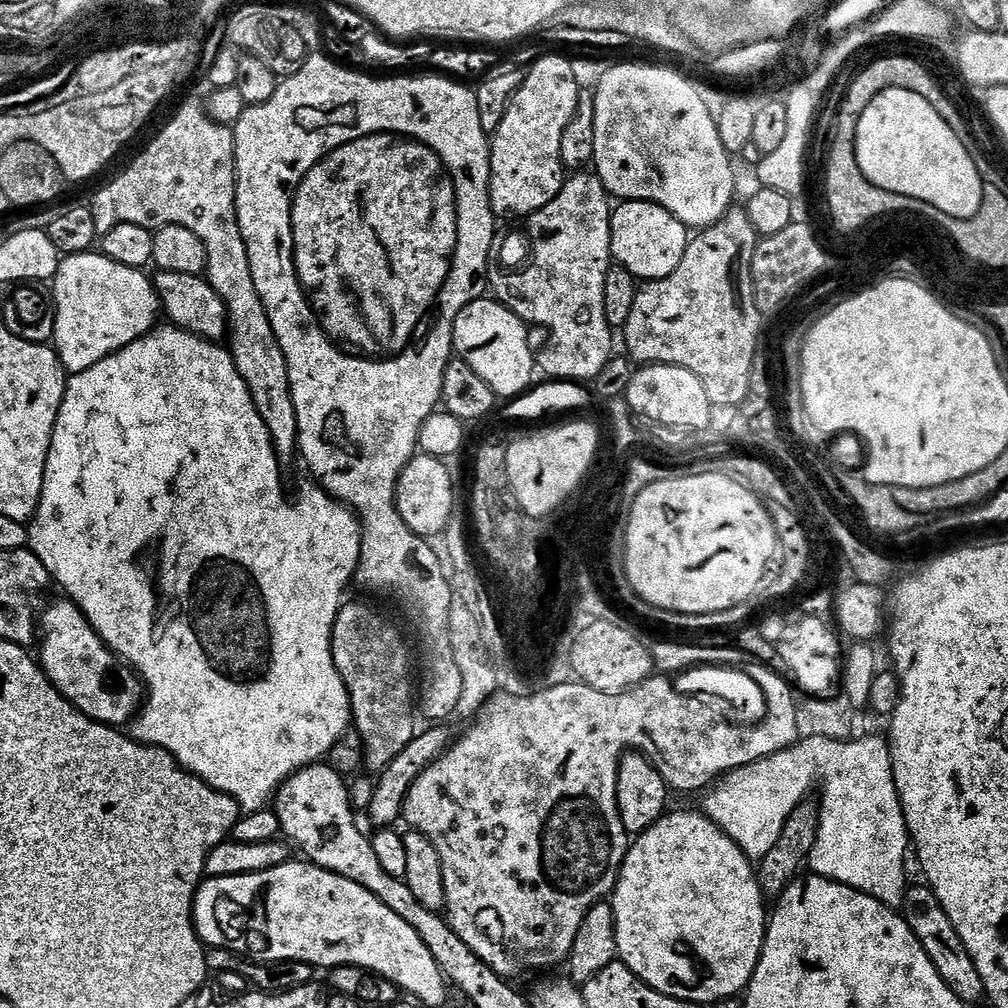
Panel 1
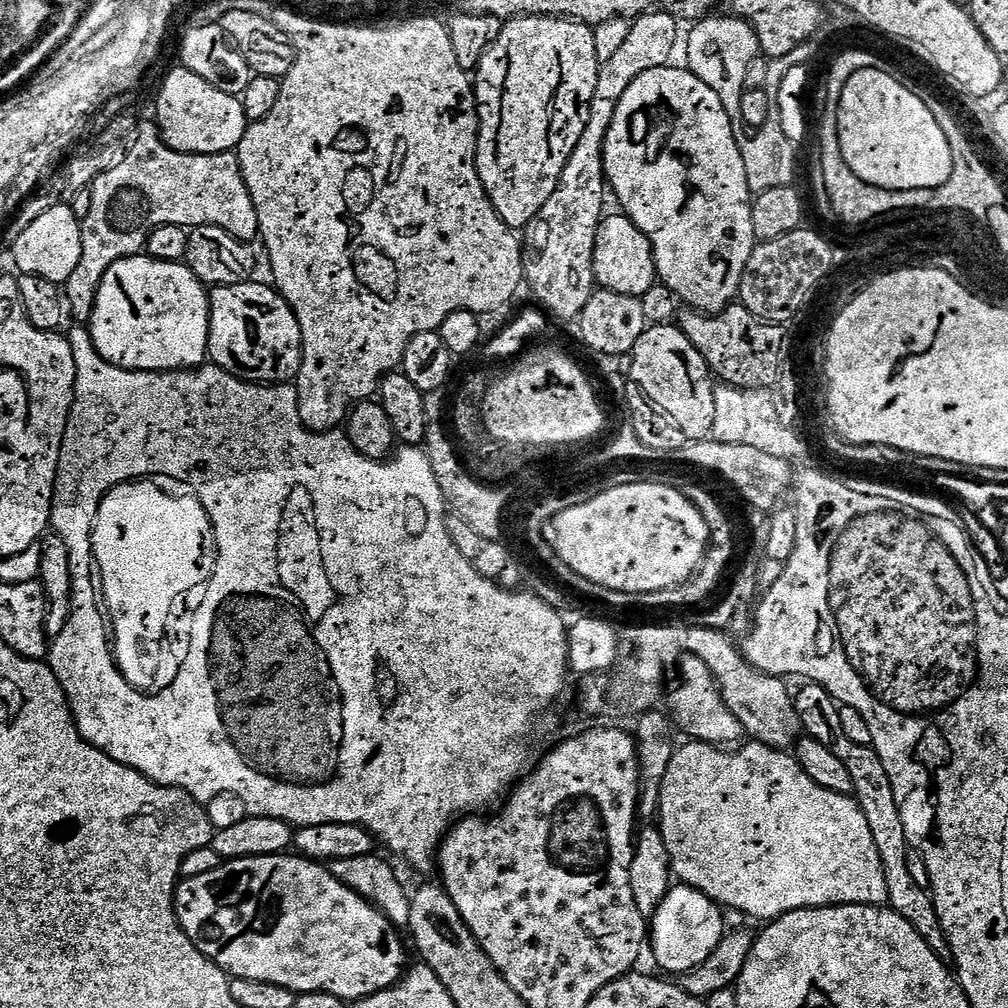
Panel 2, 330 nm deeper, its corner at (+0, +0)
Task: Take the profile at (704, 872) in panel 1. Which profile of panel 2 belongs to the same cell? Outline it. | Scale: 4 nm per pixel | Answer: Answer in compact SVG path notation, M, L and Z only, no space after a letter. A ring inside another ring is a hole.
M682 883L673 886L666 894L662 906L650 920L650 952L652 948L652 956L656 959L657 966L677 974L692 972L698 966L702 966L702 962L706 962L706 958L714 954L714 950L720 945L721 938L726 935L723 914L725 915L721 905L699 892L697 888L691 888L690 885Z

